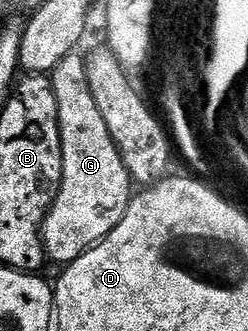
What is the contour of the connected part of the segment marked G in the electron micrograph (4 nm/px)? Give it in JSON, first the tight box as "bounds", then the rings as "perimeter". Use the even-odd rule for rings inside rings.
{"bounds":[39,52,129,263],"perimeter":[[[72,52],[51,71],[61,137],[61,188],[39,226],[39,242],[50,263],[74,262],[113,231],[129,206],[127,164],[111,140],[107,124],[87,84],[85,58]]]}

